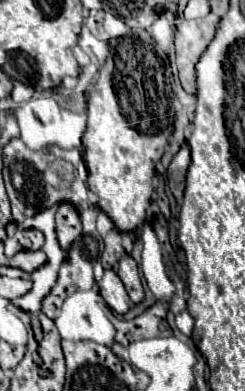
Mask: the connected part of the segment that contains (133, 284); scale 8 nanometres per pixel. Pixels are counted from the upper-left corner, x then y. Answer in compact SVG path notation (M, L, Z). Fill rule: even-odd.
M124 254L118 262L118 276L124 282L124 288L130 296L130 300L134 304L138 304L144 298L144 290L142 290L142 282L140 282L140 274L138 274L138 264L132 256Z

